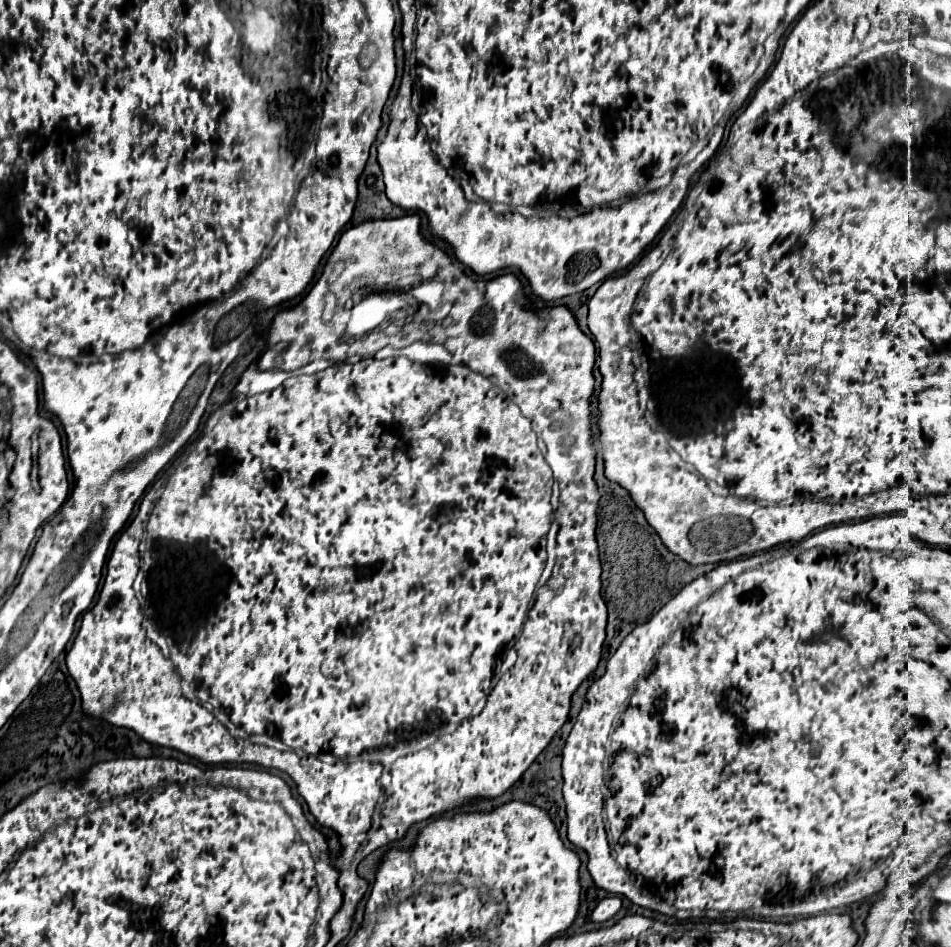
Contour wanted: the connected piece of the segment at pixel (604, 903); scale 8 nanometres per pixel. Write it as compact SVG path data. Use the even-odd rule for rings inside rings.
M609 896L609 898L605 898L605 900L601 900L601 902L597 904L597 908L593 910L593 916L591 916L591 918L593 918L593 922L601 924L601 922L611 920L619 910L621 910L621 898Z

